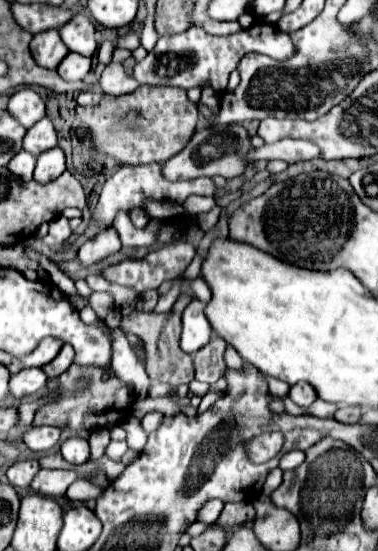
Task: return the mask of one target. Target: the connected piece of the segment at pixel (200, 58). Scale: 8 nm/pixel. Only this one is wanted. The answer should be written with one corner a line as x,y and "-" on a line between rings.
257,20
249,28
229,36
213,36
193,26
175,36
161,36
155,48
135,64
133,78
141,86
179,86
185,90
195,86
211,86
213,90
225,90
229,74
237,68
237,62
241,60
241,52
261,52
275,60
287,60
297,50
293,48
289,34
281,32
275,24
263,20

